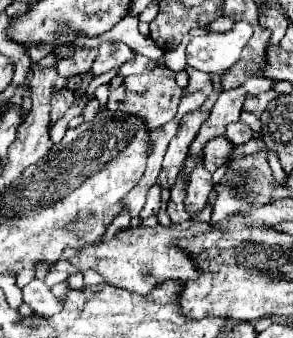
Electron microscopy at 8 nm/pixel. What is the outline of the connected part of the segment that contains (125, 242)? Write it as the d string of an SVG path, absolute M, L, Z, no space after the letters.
M187 220L179 226L169 226L169 228L131 228L127 232L121 232L117 238L105 242L105 244L97 244L97 246L85 246L73 260L71 264L77 266L77 270L87 270L93 268L95 272L99 272L107 284L137 292L137 294L149 294L153 288L157 288L159 284L167 282L167 280L195 280L197 276L201 276L201 270L195 266L191 254L179 246L175 246L175 242L179 242L181 238L195 238L199 234L211 232L211 222L193 222Z

